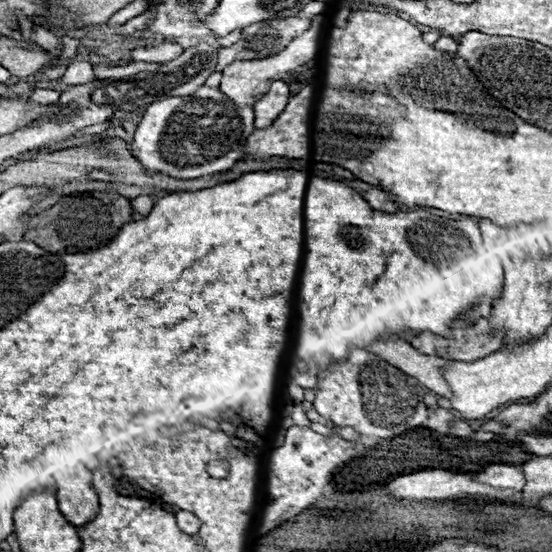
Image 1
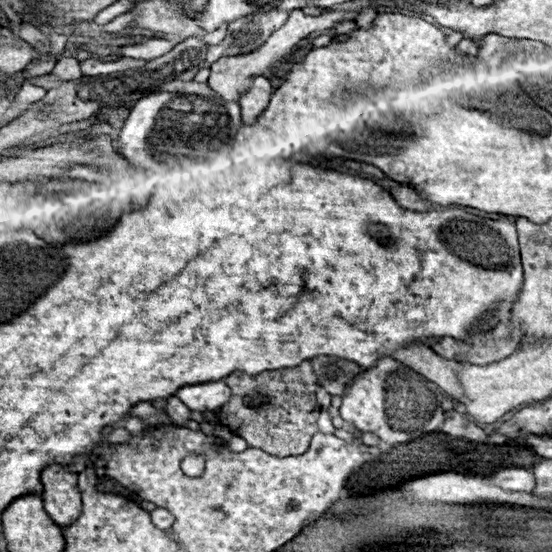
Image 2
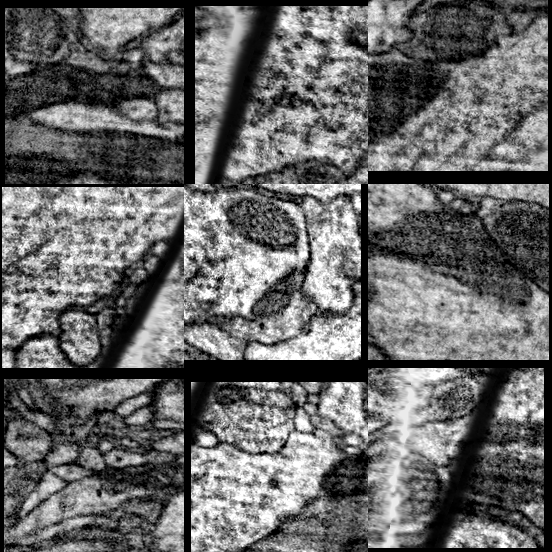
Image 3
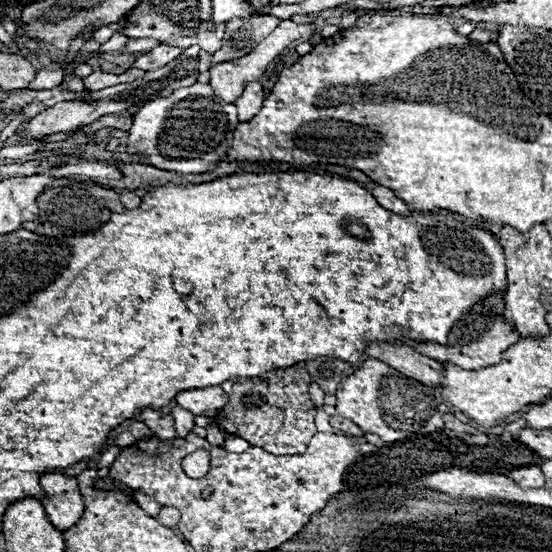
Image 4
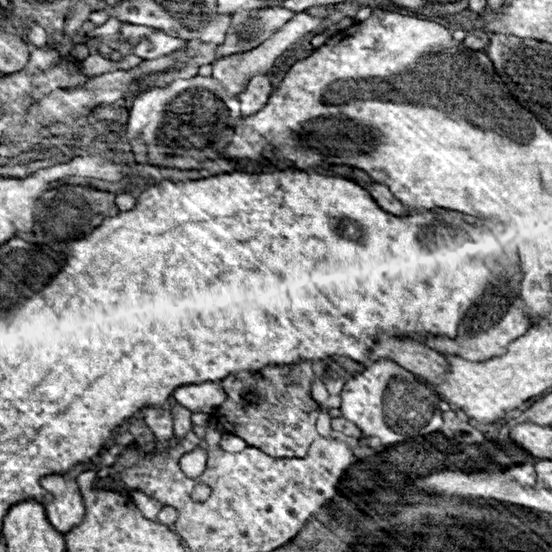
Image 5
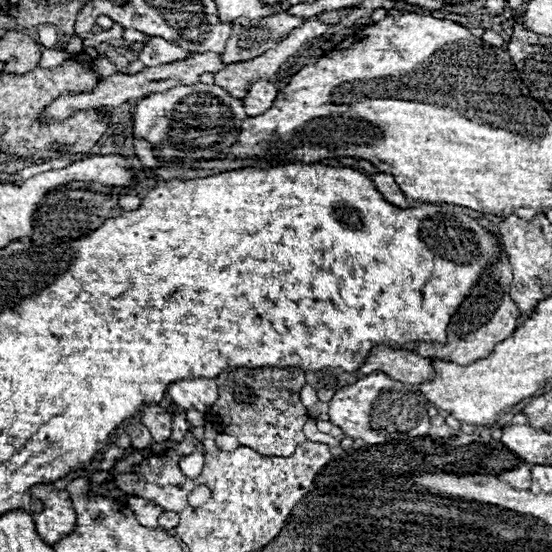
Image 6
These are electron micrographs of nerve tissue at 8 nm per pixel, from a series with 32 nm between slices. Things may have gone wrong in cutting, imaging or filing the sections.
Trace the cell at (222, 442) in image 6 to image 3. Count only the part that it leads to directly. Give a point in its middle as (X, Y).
(206, 439)

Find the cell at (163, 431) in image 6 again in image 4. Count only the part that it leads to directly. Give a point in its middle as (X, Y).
(161, 424)

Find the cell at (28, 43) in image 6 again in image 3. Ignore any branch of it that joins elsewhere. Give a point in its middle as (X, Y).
(30, 444)

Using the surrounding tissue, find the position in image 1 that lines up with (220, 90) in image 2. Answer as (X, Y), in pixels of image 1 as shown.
(232, 93)

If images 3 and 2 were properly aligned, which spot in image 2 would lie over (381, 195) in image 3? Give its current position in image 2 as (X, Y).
(404, 41)

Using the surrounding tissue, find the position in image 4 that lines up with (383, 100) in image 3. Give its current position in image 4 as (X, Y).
(11, 278)

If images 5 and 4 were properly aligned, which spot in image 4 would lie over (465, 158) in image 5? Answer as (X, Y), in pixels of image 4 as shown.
(468, 157)

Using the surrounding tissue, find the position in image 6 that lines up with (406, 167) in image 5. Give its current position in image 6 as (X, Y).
(414, 160)

